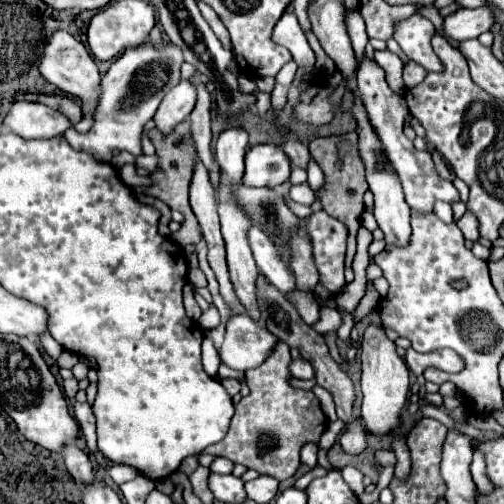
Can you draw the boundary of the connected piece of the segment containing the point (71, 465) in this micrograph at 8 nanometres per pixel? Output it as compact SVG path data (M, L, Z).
M67 445L67 447L63 449L63 459L65 459L65 465L67 465L69 475L71 475L77 483L87 485L87 483L93 483L93 481L95 481L93 465L91 465L89 457L87 457L77 445Z

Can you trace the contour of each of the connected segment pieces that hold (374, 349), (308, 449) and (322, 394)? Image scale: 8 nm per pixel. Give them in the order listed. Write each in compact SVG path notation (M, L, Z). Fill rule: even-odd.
M375 325L367 327L365 337L361 341L361 361L363 361L361 419L365 429L377 437L395 433L401 427L401 411L407 401L409 369L395 349L397 349L395 343L385 335L381 327L375 327Z
M307 443L301 449L301 463L313 468L317 465L318 445Z
M316 384L315 387L313 387L312 391L319 399L321 409L323 413L325 413L325 416L328 416L327 419L329 420L329 422L337 420L338 417L336 414L336 409L331 394L318 384Z

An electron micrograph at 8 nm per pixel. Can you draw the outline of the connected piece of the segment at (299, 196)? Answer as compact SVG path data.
M307 183L291 187L291 189L289 189L289 197L291 197L295 203L301 203L301 205L313 205L313 203L315 203L315 193L309 189Z

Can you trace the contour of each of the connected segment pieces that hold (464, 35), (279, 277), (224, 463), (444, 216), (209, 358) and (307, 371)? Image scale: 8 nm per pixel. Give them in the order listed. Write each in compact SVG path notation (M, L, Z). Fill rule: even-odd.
M489 5L477 9L459 9L457 13L445 17L445 33L455 41L475 39L495 25L495 15Z
M257 227L249 231L249 243L251 243L259 271L263 271L265 277L273 281L273 285L283 295L291 295L293 291L297 291L293 271L285 265L285 261L281 261L281 253L277 253L277 245L269 245L267 235L259 231Z
M217 457L209 469L211 469L211 473L231 473L233 467L235 467L233 461L229 461L225 457Z
M437 201L434 205L433 212L441 221L445 221L445 223L451 223L453 221L453 213L451 213L451 205L449 203Z
M205 335L205 339L203 339L203 367L205 367L205 371L207 371L209 375L215 375L217 369L219 369L219 363L221 363L219 353L217 353L217 349L213 347L211 337Z
M305 359L293 361L293 363L291 363L291 373L293 373L293 377L297 377L297 379L313 379L313 375L315 375L311 363L305 361Z

